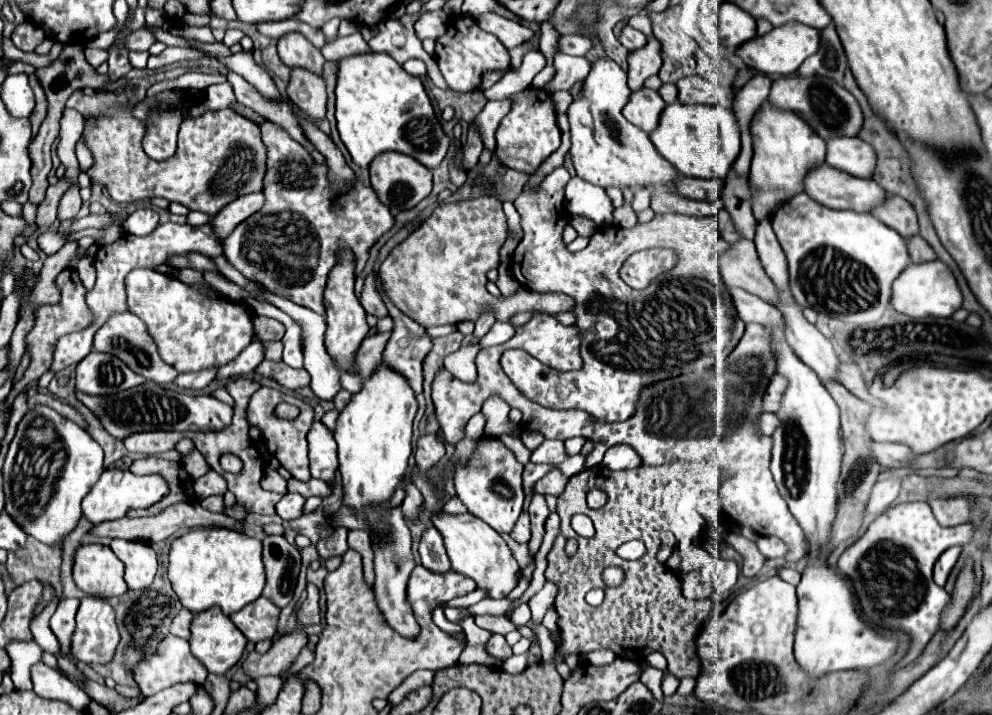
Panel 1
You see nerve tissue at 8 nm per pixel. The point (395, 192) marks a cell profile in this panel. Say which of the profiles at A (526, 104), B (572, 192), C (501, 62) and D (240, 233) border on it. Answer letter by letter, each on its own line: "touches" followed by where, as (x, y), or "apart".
A: apart
B: apart
C: apart
D: touches (379, 199)

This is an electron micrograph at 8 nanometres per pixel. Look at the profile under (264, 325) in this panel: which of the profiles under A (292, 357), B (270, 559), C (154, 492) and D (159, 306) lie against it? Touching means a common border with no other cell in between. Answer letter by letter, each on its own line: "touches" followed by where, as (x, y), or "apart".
A: touches (275, 319)
B: apart
C: apart
D: touches (253, 325)

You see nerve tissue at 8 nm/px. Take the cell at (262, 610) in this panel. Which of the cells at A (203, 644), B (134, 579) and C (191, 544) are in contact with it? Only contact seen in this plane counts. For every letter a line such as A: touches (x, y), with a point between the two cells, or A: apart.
A: touches (238, 629)
B: apart
C: touches (246, 606)

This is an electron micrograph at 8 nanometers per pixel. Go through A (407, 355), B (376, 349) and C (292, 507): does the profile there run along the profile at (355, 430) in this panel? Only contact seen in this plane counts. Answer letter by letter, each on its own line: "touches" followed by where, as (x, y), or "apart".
A: touches (402, 374)
B: touches (374, 369)
C: apart

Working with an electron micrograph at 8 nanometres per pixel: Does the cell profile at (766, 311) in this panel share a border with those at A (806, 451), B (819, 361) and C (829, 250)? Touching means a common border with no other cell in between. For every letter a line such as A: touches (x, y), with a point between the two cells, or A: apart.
A: touches (772, 322)
B: touches (779, 311)
C: apart

